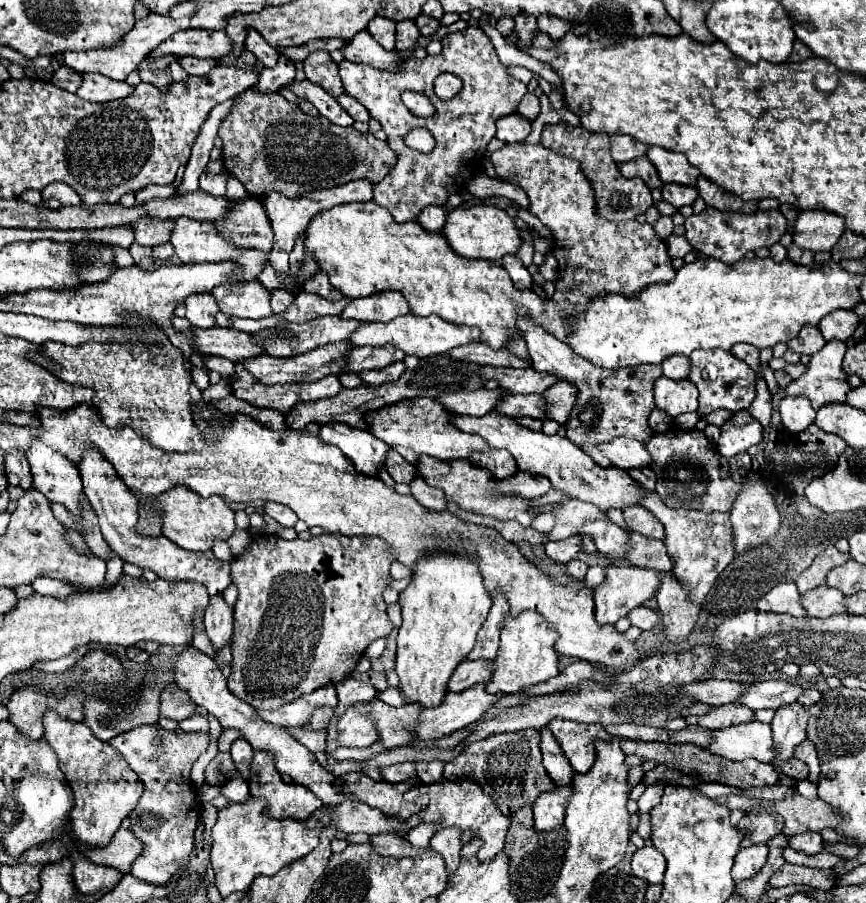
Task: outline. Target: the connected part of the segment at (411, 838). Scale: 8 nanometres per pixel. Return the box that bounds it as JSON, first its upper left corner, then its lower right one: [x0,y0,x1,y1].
[405,823,437,848]

